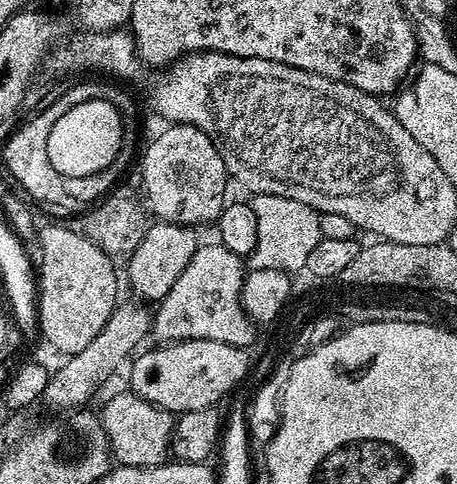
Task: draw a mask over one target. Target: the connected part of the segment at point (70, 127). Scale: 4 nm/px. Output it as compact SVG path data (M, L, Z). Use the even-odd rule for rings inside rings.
M93 99L65 113L55 128L51 128L51 136L47 136L47 157L51 159L51 168L66 180L90 178L95 172L103 172L103 168L107 168L121 151L124 130L117 107L116 101Z

